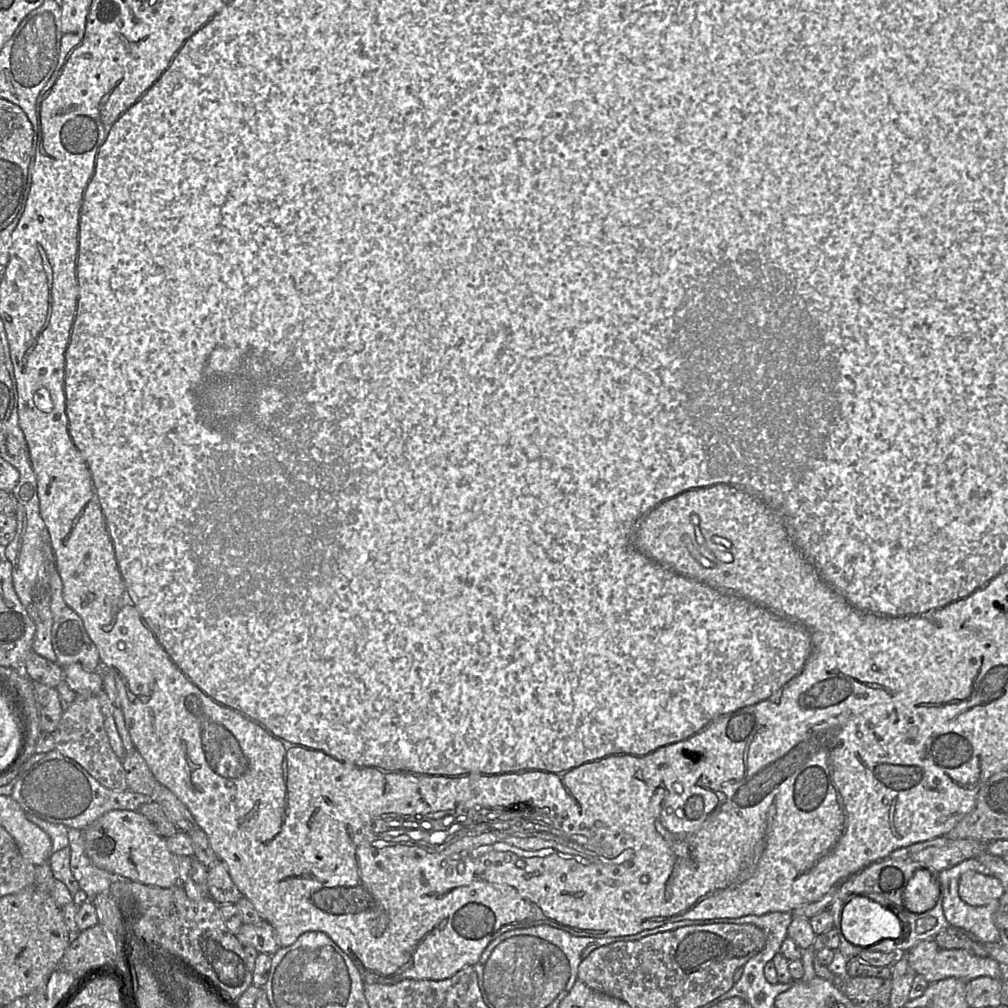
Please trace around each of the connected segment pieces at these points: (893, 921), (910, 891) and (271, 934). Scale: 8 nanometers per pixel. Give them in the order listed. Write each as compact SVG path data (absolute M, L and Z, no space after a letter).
M855 896L844 905L840 927L847 941L862 948L881 939L899 938L902 934L898 916L864 896Z
M920 868L908 881L903 892L904 907L916 914L931 909L937 902L940 894L940 882L929 869Z
M265 920L257 924L242 924L236 937L243 946L250 945L259 953L273 955L281 947L275 929Z

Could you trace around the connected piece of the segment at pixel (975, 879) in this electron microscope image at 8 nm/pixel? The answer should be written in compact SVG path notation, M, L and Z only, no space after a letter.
M967 871L959 879L958 894L970 906L985 906L1004 893L1000 880L993 875Z

